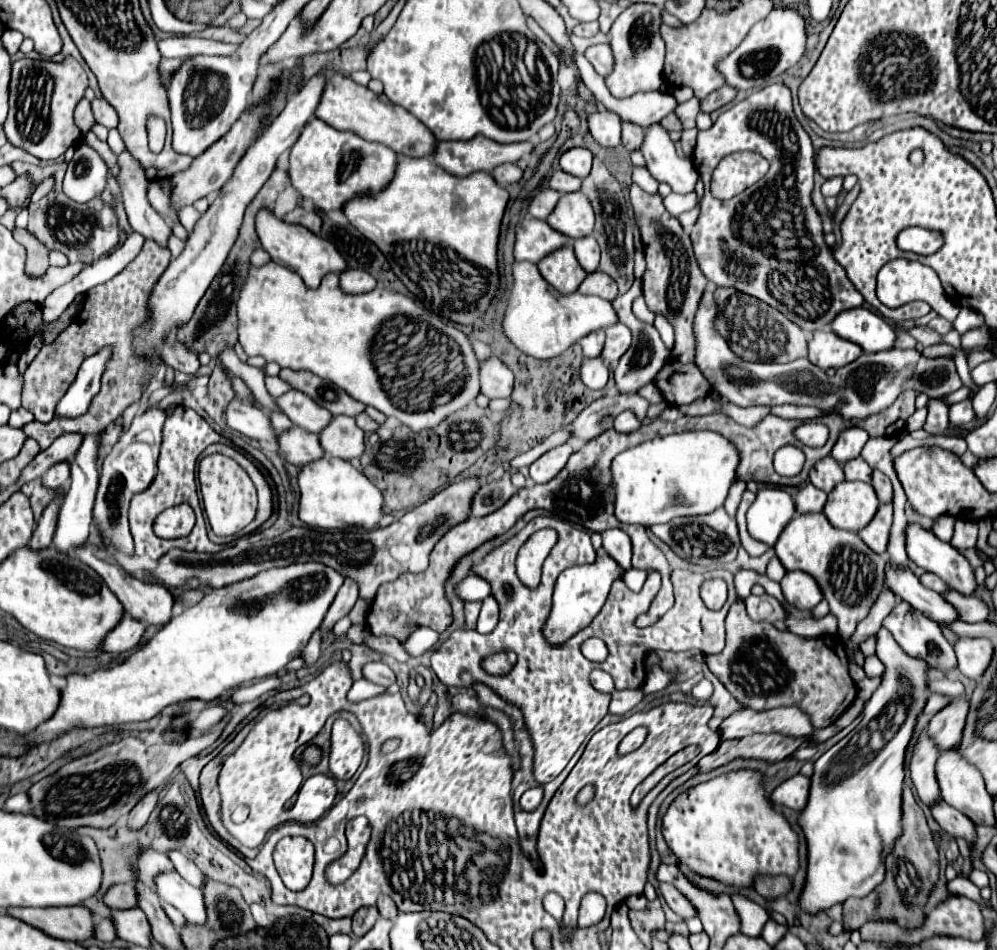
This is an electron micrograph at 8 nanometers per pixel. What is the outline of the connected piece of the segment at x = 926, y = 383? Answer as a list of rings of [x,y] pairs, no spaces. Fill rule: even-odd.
[[[710,283],[704,289],[700,299],[696,317],[694,317],[694,337],[696,337],[696,357],[694,363],[702,371],[702,375],[710,381],[714,391],[720,393],[722,399],[740,405],[782,405],[782,403],[796,403],[796,405],[814,405],[824,411],[838,411],[842,417],[866,417],[878,413],[894,399],[906,391],[914,389],[916,393],[926,393],[930,399],[944,397],[952,391],[962,387],[962,381],[956,373],[956,365],[952,359],[936,357],[926,359],[914,349],[888,349],[878,353],[862,353],[854,363],[838,369],[834,377],[828,377],[822,369],[814,367],[808,359],[796,359],[794,363],[774,365],[774,363],[746,363],[734,351],[730,351],[728,343],[720,337],[714,327],[714,319],[718,307],[714,303],[714,285]]]

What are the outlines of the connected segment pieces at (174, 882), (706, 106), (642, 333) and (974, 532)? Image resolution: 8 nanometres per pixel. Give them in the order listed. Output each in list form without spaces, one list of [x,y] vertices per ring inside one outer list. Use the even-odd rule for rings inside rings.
[[[164,871],[154,877],[156,893],[162,901],[176,907],[186,921],[190,923],[206,923],[206,909],[202,891],[190,883],[186,883],[176,871]]]
[[[724,85],[724,87],[720,87],[718,91],[710,93],[708,97],[704,97],[704,99],[700,101],[700,111],[712,113],[712,111],[724,107],[726,103],[730,103],[730,101],[734,99],[734,95],[736,95],[736,91],[734,91],[732,87],[726,87],[726,85]]]
[[[634,287],[624,293],[624,295],[618,295],[614,301],[612,301],[612,307],[618,309],[618,321],[622,321],[630,333],[632,333],[632,345],[630,349],[622,355],[622,359],[618,361],[616,369],[614,369],[614,379],[616,379],[616,387],[620,393],[636,393],[642,385],[650,383],[654,379],[654,375],[662,369],[662,365],[670,359],[670,349],[666,349],[666,345],[662,343],[658,331],[654,325],[648,325],[648,323],[642,323],[634,317],[632,313],[632,301],[634,301]]]
[[[956,521],[954,527],[954,535],[950,539],[950,545],[954,549],[968,549],[968,547],[976,547],[976,537],[978,537],[978,523],[976,521]]]

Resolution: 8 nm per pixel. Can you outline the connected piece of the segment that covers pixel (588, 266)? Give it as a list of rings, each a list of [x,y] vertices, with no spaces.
[[[592,235],[574,241],[574,253],[576,253],[580,267],[586,273],[592,273],[598,269],[598,243]]]

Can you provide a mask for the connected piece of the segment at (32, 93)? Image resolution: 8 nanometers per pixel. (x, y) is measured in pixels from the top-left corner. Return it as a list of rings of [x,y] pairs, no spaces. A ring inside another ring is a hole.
[[[66,57],[62,63],[42,59],[14,61],[10,81],[10,111],[4,123],[8,141],[44,161],[62,157],[70,147],[80,143],[78,139],[82,137],[82,133],[74,123],[74,109],[84,97],[86,89],[86,71],[72,57]]]

